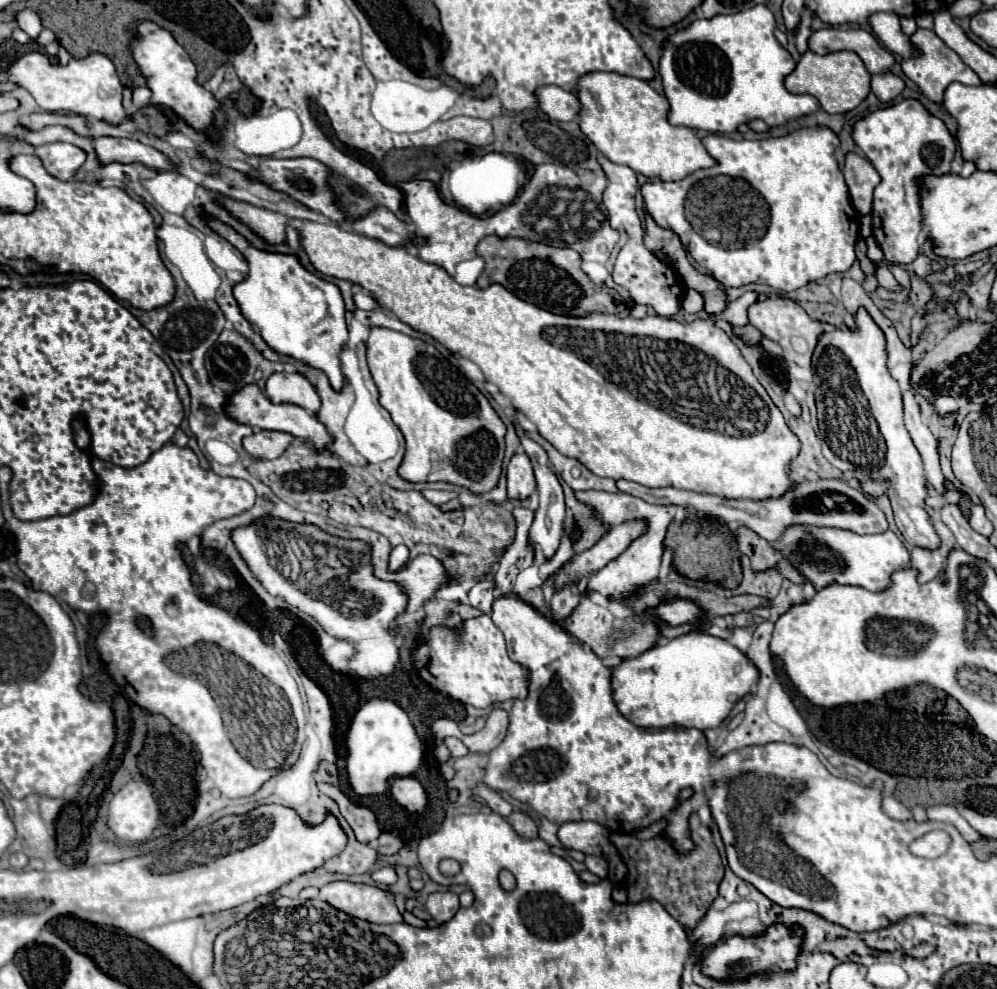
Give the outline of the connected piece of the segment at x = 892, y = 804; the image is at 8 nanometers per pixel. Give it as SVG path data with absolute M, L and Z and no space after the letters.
M884 797L882 799L882 809L888 817L896 819L896 821L908 821L912 819L912 809L908 809L904 803L896 801L894 797Z

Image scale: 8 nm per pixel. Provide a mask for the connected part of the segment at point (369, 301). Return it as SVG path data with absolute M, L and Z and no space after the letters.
M357 285L352 287L352 299L354 299L354 305L358 309L376 309L378 307L368 292Z

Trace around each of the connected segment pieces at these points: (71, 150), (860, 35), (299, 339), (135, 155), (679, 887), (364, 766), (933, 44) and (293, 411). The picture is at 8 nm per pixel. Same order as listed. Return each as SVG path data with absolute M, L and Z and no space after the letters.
M70 143L40 145L40 147L34 147L32 153L42 161L44 169L60 181L70 181L86 161L84 151L76 149Z
M820 29L812 33L810 51L818 55L828 55L836 51L854 51L864 61L872 75L890 73L894 65L894 55L880 45L880 41L868 29Z
M210 219L210 227L228 239L248 261L250 273L234 287L234 299L238 301L240 313L246 317L246 321L260 331L262 339L272 351L320 369L328 377L332 389L340 391L346 385L346 377L340 367L340 353L348 341L344 321L346 309L340 289L308 273L292 255L254 249L242 235L218 219Z
M100 137L94 139L94 149L100 165L108 163L140 163L154 171L174 171L176 165L162 155L160 151L142 145L132 139L114 139L114 137Z
M696 813L690 815L690 829L692 829L692 839L696 843L696 849L688 855L682 855L674 851L670 845L666 845L664 837L638 839L638 837L618 835L618 833L610 835L610 841L618 849L620 859L628 867L628 877L622 883L622 887L628 893L628 903L658 901L688 931L692 931L700 923L700 919L704 917L712 901L718 897L718 885L724 877L724 865L712 841L710 829L700 823Z
M370 699L366 701L352 719L346 737L346 771L350 787L360 797L386 795L390 781L396 777L410 777L420 765L420 749L416 753L414 743L418 741L414 733L402 733L402 719L410 719L394 701Z
M918 29L914 35L912 35L912 41L916 41L916 45L920 45L920 49L924 49L924 57L916 57L912 61L902 61L902 69L906 73L908 79L912 79L920 89L922 93L934 101L934 103L942 103L942 95L944 95L944 89L958 81L958 83L964 83L964 85L980 85L980 77L952 51L944 45L944 41L940 41L940 37L936 37L934 31L930 29Z
M248 385L248 389L236 393L236 397L230 397L228 405L228 415L244 425L250 425L250 427L258 427L258 429L264 429L264 431L284 431L284 433L290 433L292 437L298 437L298 439L304 439L306 443L310 443L316 451L324 451L332 445L334 437L328 433L328 429L314 417L310 415L308 411L296 407L296 405L274 405L272 401L268 401L264 397L264 393L256 387L256 385Z

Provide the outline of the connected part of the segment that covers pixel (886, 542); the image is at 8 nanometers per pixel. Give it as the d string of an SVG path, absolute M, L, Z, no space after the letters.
M790 525L778 539L780 553L788 563L800 571L816 589L824 589L832 583L858 585L868 591L884 591L892 585L892 573L908 567L910 553L904 543L892 533L858 535L848 529L816 527L816 525Z

